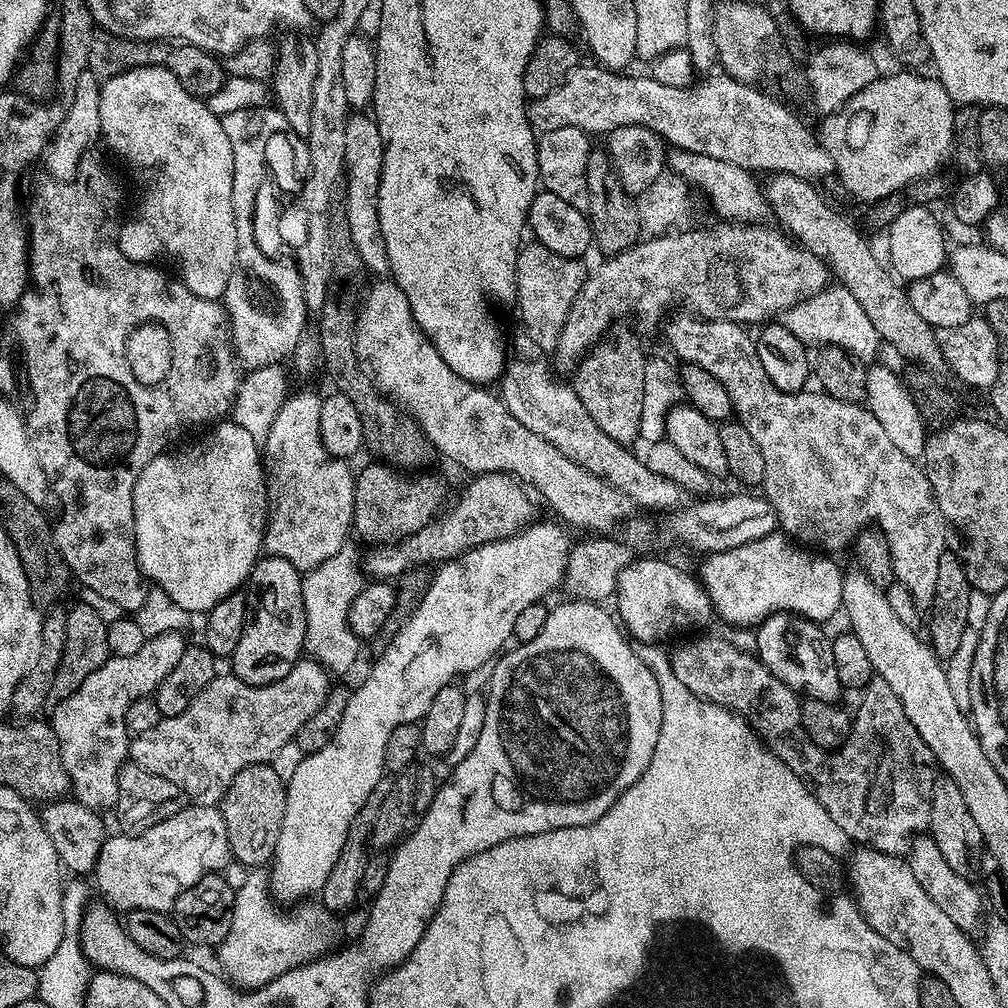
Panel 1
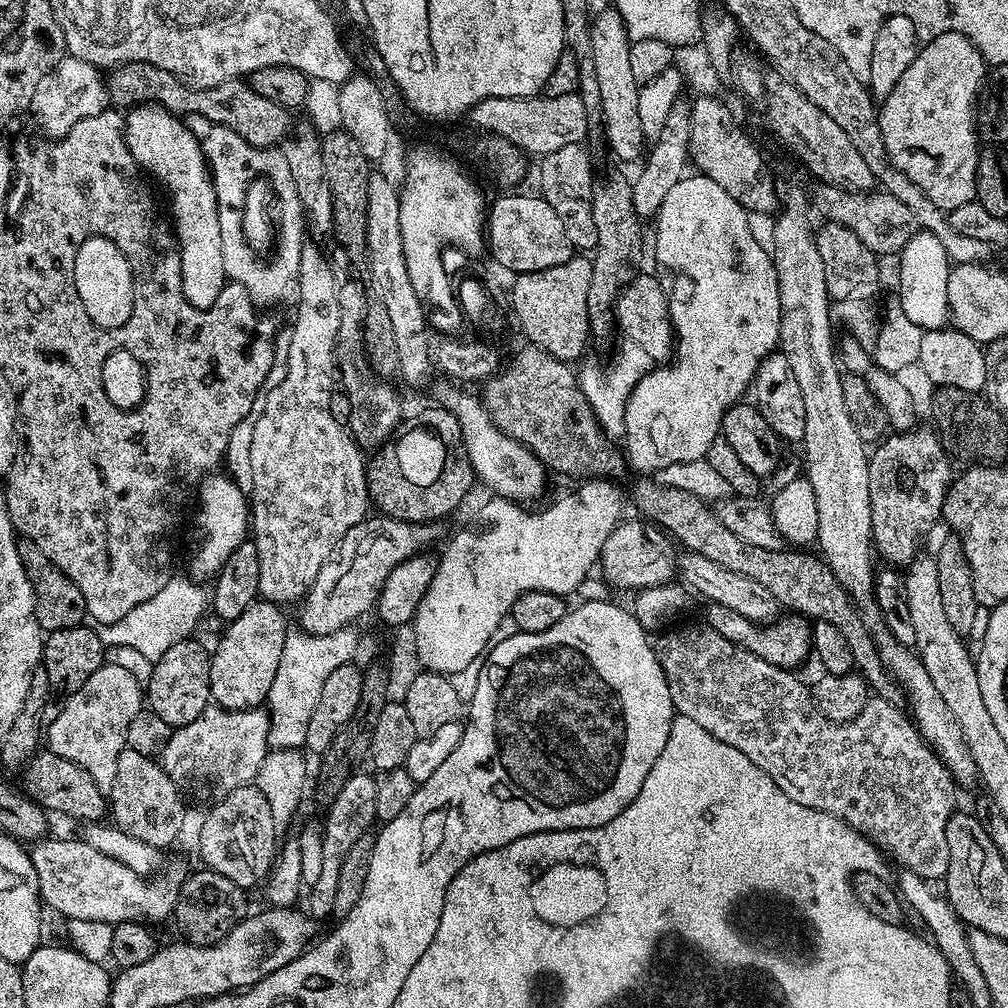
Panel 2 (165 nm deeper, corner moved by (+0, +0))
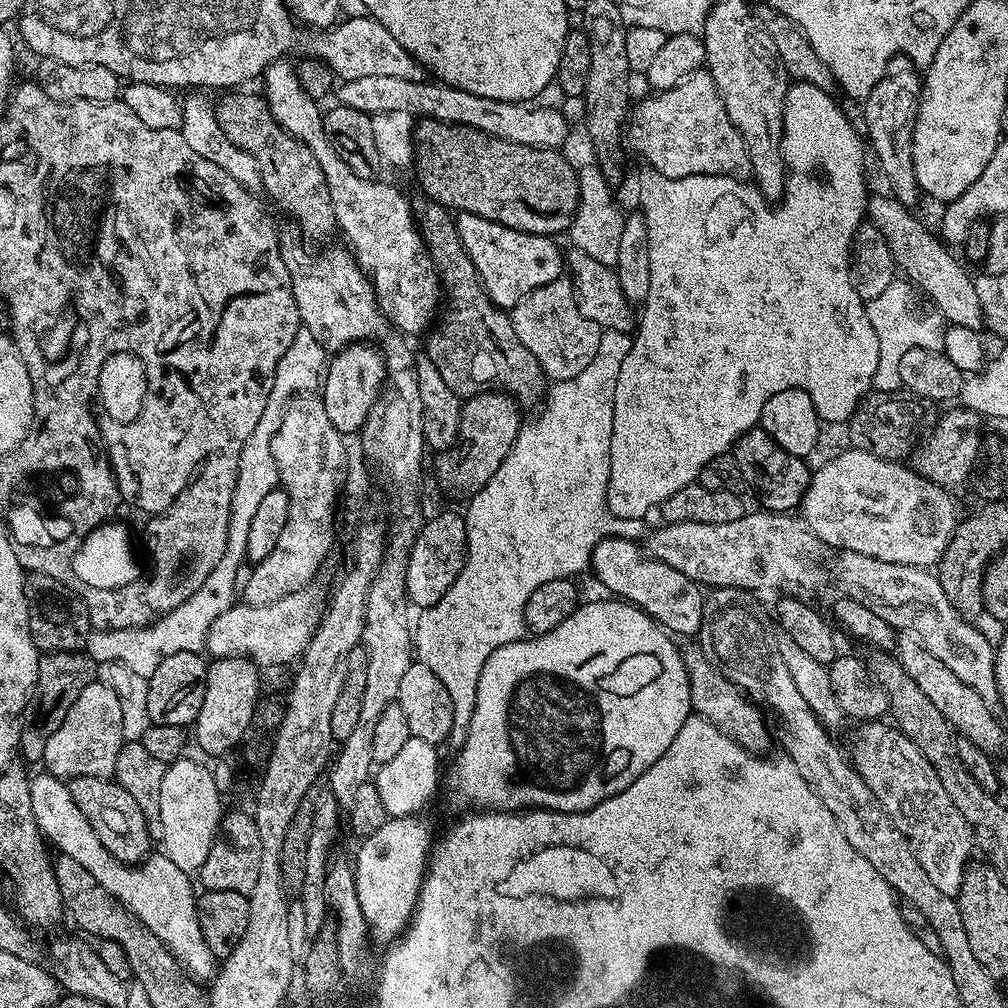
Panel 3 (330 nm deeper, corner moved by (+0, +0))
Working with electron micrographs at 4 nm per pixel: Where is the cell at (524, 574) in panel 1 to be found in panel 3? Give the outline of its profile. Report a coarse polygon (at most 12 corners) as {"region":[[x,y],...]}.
{"region":[[792,82],[777,208],[640,172],[650,290],[608,508],[648,511],[787,388],[847,425],[866,144]]}

